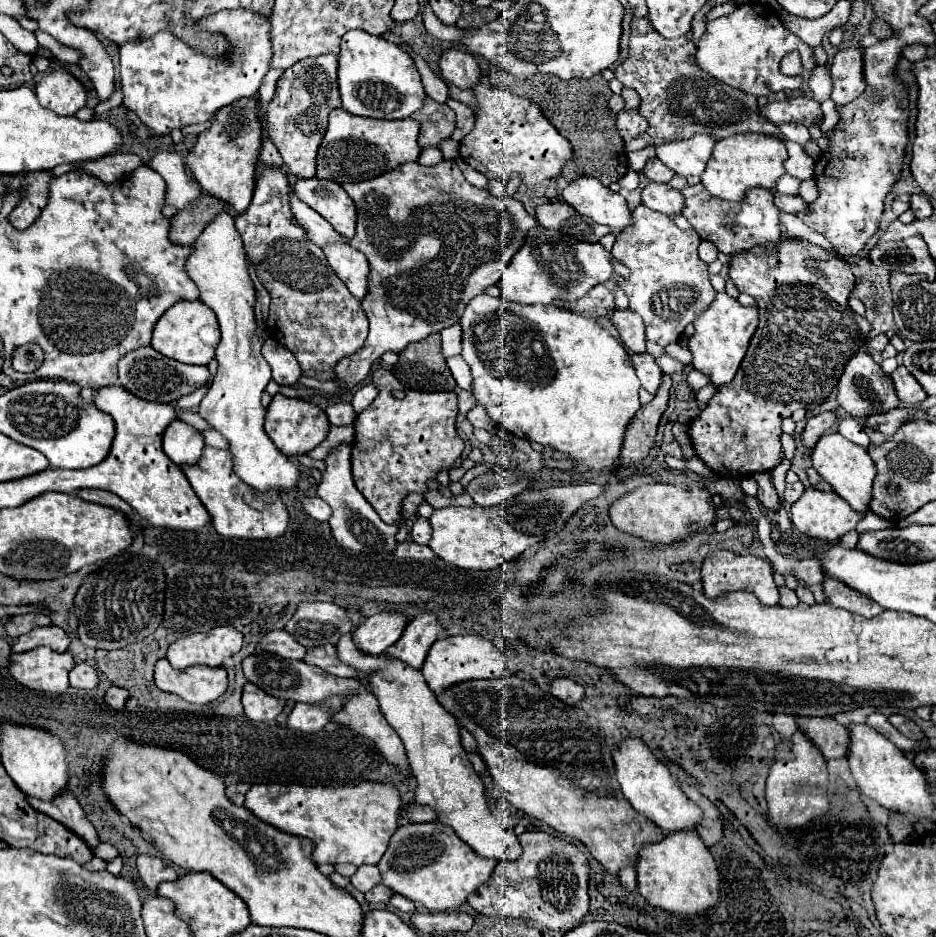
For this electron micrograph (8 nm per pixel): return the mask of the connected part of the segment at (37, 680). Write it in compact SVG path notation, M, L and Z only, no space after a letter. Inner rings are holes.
M38 646L26 654L12 654L10 674L26 688L62 694L68 690L68 672L76 660L70 652L54 652L48 646Z

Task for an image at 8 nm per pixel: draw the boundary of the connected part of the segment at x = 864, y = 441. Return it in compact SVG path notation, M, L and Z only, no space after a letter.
M844 418L844 420L840 420L838 432L840 432L844 438L848 438L850 442L854 442L854 444L858 444L858 446L862 446L862 448L868 450L870 438L868 438L864 426L862 426L856 418Z

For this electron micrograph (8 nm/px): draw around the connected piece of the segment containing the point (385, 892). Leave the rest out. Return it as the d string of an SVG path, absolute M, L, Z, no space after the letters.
M378 884L366 892L366 900L374 902L374 904L386 904L390 898L392 898L392 890L384 884Z

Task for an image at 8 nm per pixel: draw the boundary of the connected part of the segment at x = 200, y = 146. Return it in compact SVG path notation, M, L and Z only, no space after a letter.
M242 98L234 102L234 106L226 106L218 110L212 128L204 130L198 136L198 142L186 156L186 164L192 170L198 184L202 186L202 190L232 206L236 214L244 212L252 200L256 162L262 146L260 142L262 124L258 110L260 108L256 98Z

